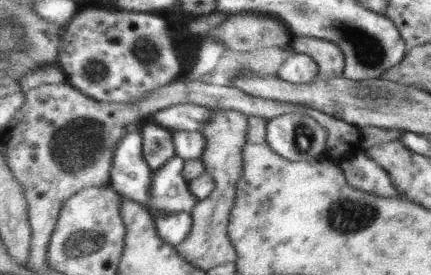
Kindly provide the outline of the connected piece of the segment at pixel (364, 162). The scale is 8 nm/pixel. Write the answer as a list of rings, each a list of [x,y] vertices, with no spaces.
[[[363,149],[356,151],[352,157],[342,159],[338,165],[346,175],[347,182],[356,185],[356,189],[364,189],[364,193],[386,195],[386,197],[396,195],[398,199],[405,197],[394,187],[388,173],[372,159],[368,159]]]

